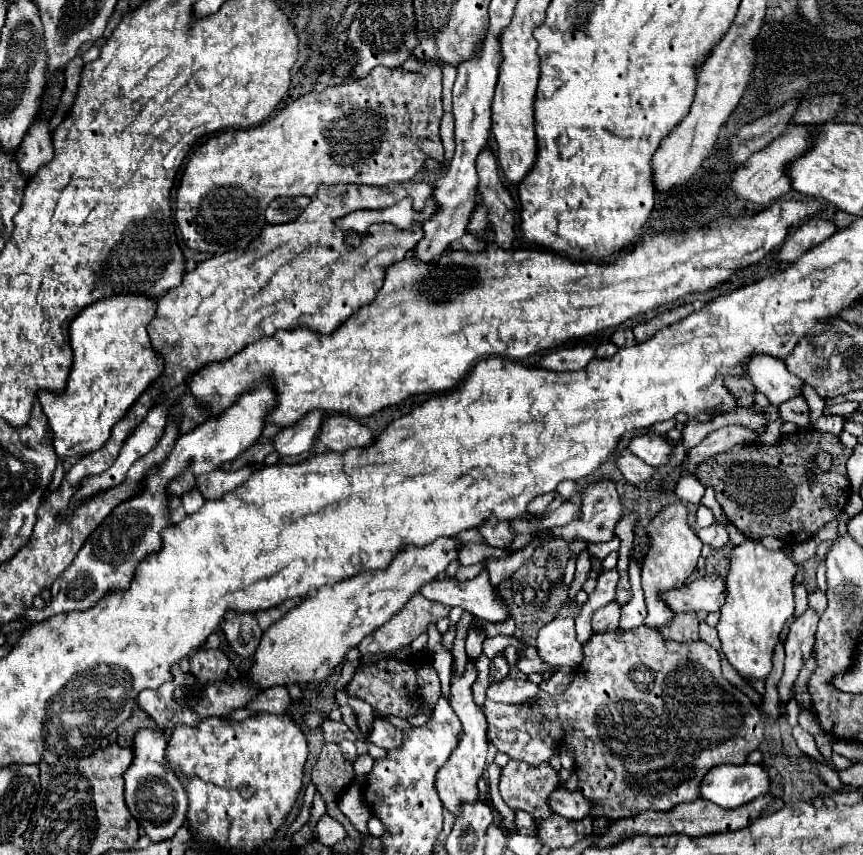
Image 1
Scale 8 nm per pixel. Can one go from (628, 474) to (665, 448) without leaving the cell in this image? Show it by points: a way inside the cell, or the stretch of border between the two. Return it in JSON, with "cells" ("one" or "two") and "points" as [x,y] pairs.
{"cells":"two","points":[[628,449],[633,454],[635,454],[635,456],[638,456],[646,465],[654,466],[656,469]]}

